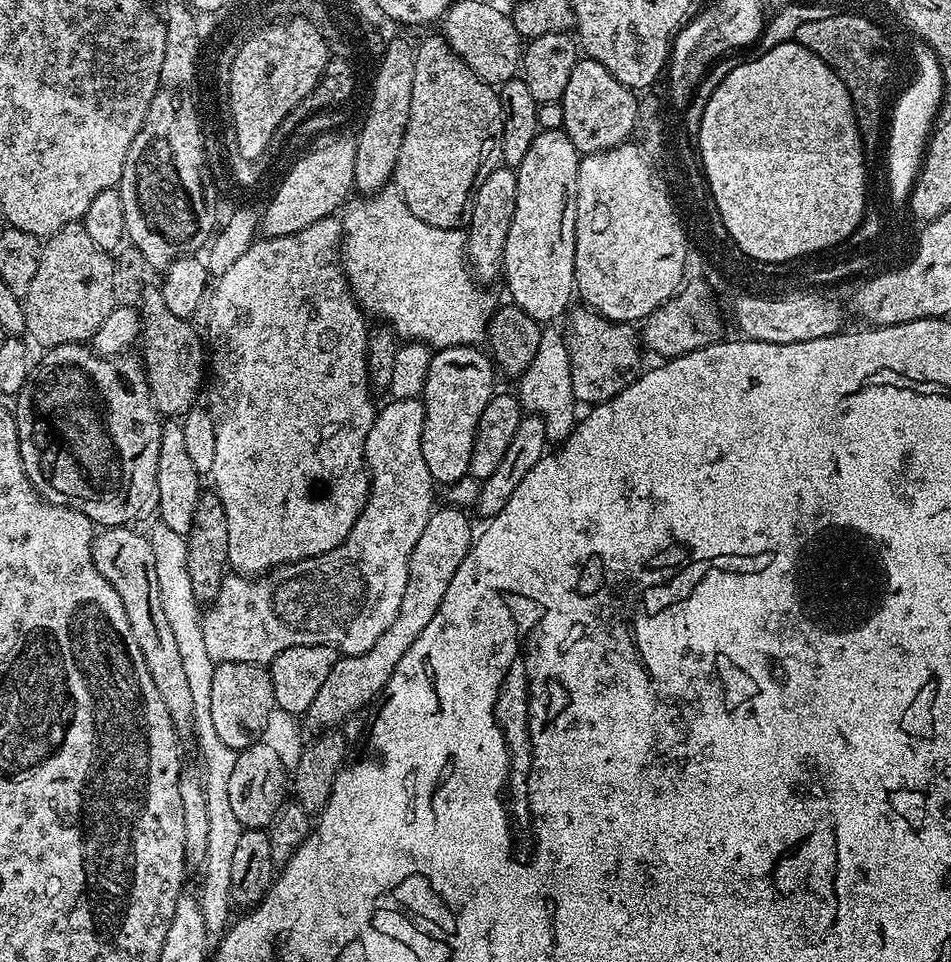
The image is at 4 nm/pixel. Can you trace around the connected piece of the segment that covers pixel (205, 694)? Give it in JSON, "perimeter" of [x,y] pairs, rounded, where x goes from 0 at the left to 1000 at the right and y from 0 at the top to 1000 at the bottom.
{"perimeter":[[[167,543],[161,545],[158,560],[162,574],[162,594],[166,597],[166,622],[170,622],[170,634],[179,646],[179,656],[183,659],[196,706],[200,712],[200,722],[204,730],[202,761],[204,766],[206,765],[206,778],[210,781],[210,790],[215,793],[212,806],[217,825],[217,847],[221,850],[221,860],[217,871],[217,892],[212,899],[215,912],[210,915],[208,939],[212,946],[220,982],[227,983],[234,977],[245,955],[242,903],[250,871],[254,870],[258,863],[250,854],[246,841],[242,839],[242,804],[246,801],[249,779],[238,775],[238,771],[229,767],[221,743],[221,716],[225,710],[228,687],[223,686],[221,680],[217,680],[217,667],[212,664],[210,650],[212,632],[204,617],[204,609],[200,609],[197,560],[191,555],[179,551],[179,547]]]}

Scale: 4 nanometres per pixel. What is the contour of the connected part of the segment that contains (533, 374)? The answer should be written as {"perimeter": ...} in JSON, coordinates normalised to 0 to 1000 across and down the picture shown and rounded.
{"perimeter":[[[569,344],[566,356],[566,368],[555,377],[554,383],[546,388],[547,407],[545,419],[552,429],[569,432],[574,443],[577,458],[592,459],[608,440],[608,432],[601,429],[601,394],[599,393],[599,372],[594,350],[585,345]]]}

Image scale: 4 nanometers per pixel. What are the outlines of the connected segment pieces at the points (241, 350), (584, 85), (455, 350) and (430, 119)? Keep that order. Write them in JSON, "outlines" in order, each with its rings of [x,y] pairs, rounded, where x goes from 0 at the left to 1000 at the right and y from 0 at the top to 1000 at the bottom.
{"outlines":[[[[352,223],[339,227],[330,231],[330,235],[322,235],[322,239],[313,239],[309,243],[300,245],[278,245],[265,251],[265,255],[250,268],[247,272],[242,272],[242,277],[234,280],[226,288],[225,294],[221,299],[221,307],[217,312],[217,324],[219,320],[219,349],[217,345],[217,362],[221,367],[221,394],[217,399],[217,412],[219,407],[219,417],[217,423],[219,429],[225,435],[225,456],[226,471],[225,484],[221,492],[221,498],[224,499],[227,517],[233,522],[233,530],[238,530],[238,551],[242,551],[242,568],[240,569],[241,587],[249,596],[256,597],[262,601],[268,601],[274,597],[281,597],[288,590],[294,589],[295,586],[312,586],[314,582],[330,580],[343,576],[347,572],[354,570],[360,562],[368,555],[372,543],[379,536],[383,523],[387,521],[387,505],[389,502],[389,491],[383,481],[383,465],[385,464],[385,451],[389,451],[389,443],[393,443],[393,435],[397,427],[397,420],[391,417],[393,411],[392,404],[387,398],[387,381],[385,380],[385,368],[387,367],[387,342],[388,334],[385,332],[385,325],[382,320],[375,316],[370,309],[370,300],[366,297],[366,290],[362,288],[362,277],[360,273],[360,233]]],[[[617,60],[607,61],[604,73],[599,73],[599,85],[595,85],[593,95],[593,131],[592,136],[604,148],[612,160],[641,156],[657,149],[660,141],[671,131],[666,109],[670,97],[664,95],[637,69]]],[[[494,358],[465,362],[454,367],[452,385],[448,385],[446,401],[446,438],[444,439],[444,476],[448,476],[455,500],[474,505],[492,494],[494,472],[503,435],[511,426],[511,418],[519,411],[519,378],[512,365]]],[[[466,36],[450,37],[443,46],[438,45],[436,56],[435,89],[431,105],[430,126],[427,128],[426,142],[423,143],[423,150],[419,155],[417,170],[413,175],[411,190],[421,199],[423,210],[427,210],[427,214],[431,214],[435,227],[444,227],[444,231],[448,231],[452,235],[487,238],[492,232],[494,213],[501,194],[509,188],[511,181],[518,179],[527,169],[526,153],[528,152],[528,135],[530,134],[530,112],[526,108],[525,95],[507,81],[503,81],[503,77],[498,77],[498,73],[494,73],[494,69],[490,69],[490,64],[486,64],[484,57],[469,45]]]]}

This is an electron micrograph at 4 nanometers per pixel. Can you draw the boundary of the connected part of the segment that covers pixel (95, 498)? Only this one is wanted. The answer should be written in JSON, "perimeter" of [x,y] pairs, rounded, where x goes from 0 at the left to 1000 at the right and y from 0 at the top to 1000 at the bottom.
{"perimeter":[[[91,357],[66,358],[60,362],[49,363],[42,375],[37,375],[30,386],[29,396],[16,413],[15,431],[17,433],[17,450],[21,460],[21,471],[27,493],[38,507],[38,512],[44,520],[52,520],[54,524],[67,524],[70,528],[82,530],[95,538],[98,546],[106,550],[125,549],[140,544],[142,536],[147,536],[158,526],[164,524],[164,506],[166,505],[166,468],[170,464],[170,441],[166,436],[164,423],[160,420],[160,411],[156,404],[156,394],[151,388],[151,380],[146,369],[127,368],[124,370],[107,370]]]}

